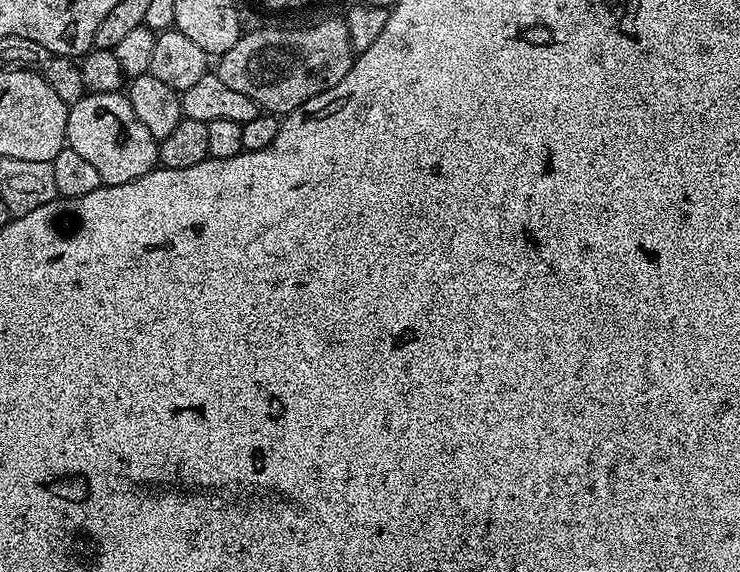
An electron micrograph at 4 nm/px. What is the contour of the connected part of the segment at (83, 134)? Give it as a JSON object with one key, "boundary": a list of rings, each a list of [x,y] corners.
{"boundary":[[[119,91],[86,94],[74,102],[68,110],[66,134],[67,147],[73,148],[81,158],[88,159],[97,168],[105,185],[134,182],[157,167],[158,141],[146,126],[142,126],[127,95]]]}

